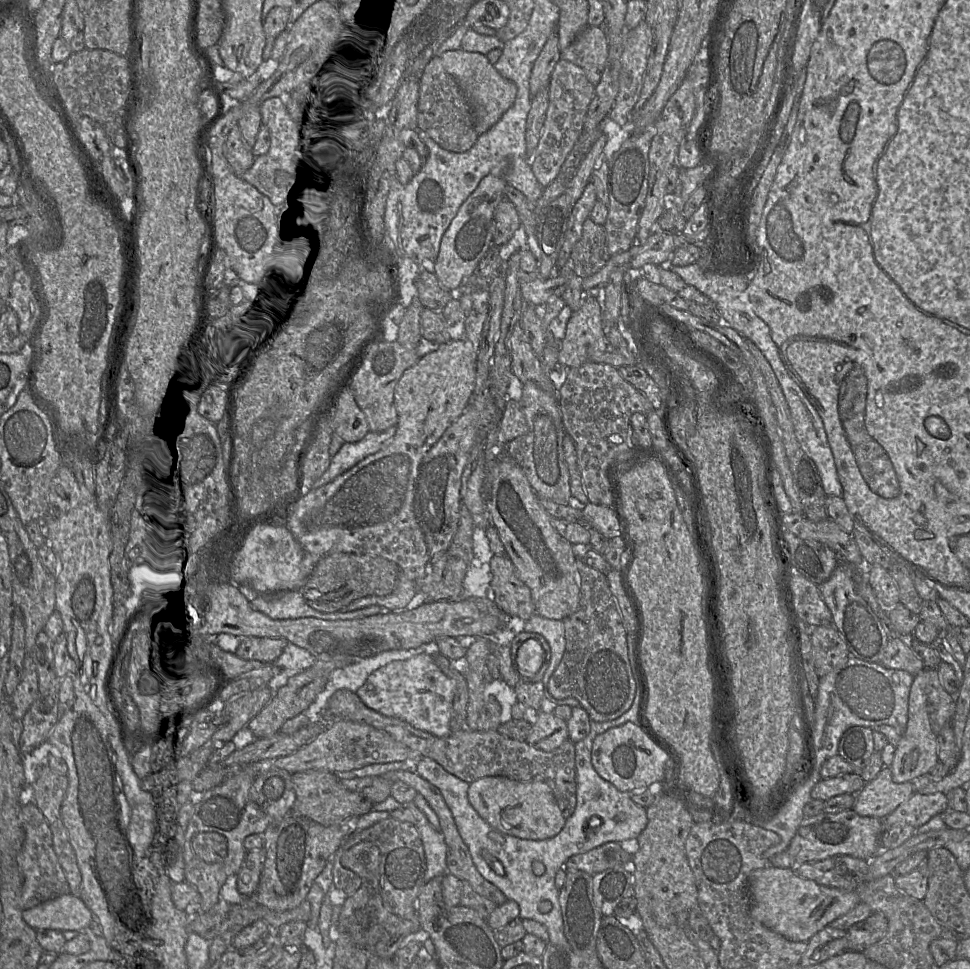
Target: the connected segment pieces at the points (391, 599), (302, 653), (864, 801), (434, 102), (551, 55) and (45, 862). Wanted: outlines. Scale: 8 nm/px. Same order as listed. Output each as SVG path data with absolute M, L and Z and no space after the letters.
M402 571L393 592L387 596L366 596L352 601L341 612L354 611L368 606L384 606L390 611L406 610L406 605L411 601L417 591L416 583L410 580Z
M288 642L282 654L274 662L281 671L268 682L268 687L275 693L286 685L291 677L309 669L316 661L317 659L309 651Z
M884 766L876 778L865 783L856 794L852 809L860 816L884 819L915 792L913 782L895 783L890 768Z
M440 56L432 57L419 79L417 128L441 148L456 153L471 149L479 137L474 128L470 105L454 78L444 69Z
M553 33L544 44L534 62L530 76L530 94L535 96L540 90L548 88L555 65L560 60L558 36Z
M34 802L22 805L20 813L26 834L19 855L19 865L24 874L20 907L26 910L61 895L70 894L70 888L55 854L52 833L43 813Z

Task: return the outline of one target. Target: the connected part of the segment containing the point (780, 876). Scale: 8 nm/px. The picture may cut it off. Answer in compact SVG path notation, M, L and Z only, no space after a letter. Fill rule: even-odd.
M772 865L752 871L748 886L751 917L794 942L808 942L814 934L860 902L856 891L823 886L799 876L790 868L777 868Z

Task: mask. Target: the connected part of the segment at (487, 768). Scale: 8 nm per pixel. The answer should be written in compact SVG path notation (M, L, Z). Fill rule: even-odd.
M347 689L334 690L327 695L328 712L335 719L367 724L389 733L396 741L440 764L447 772L471 783L485 776L505 776L518 781L542 781L553 791L562 815L567 819L576 807L575 743L565 740L552 751L543 751L526 741L506 737L496 730L479 731L466 727L453 729L448 736L437 737L414 728L409 723L384 716L367 707L358 695Z

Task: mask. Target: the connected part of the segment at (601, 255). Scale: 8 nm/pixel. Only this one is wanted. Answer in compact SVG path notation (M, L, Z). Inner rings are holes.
M587 218L583 223L582 236L570 255L575 274L580 278L587 278L597 273L610 257L604 225Z

